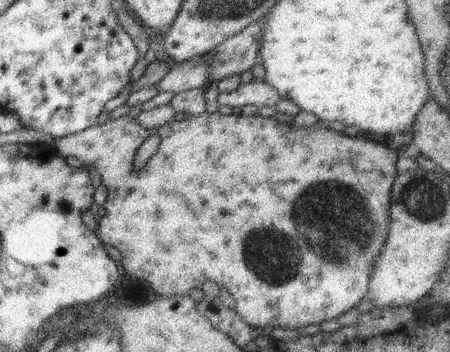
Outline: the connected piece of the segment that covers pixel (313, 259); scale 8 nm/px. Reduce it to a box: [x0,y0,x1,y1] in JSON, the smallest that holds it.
[53,110,399,329]

